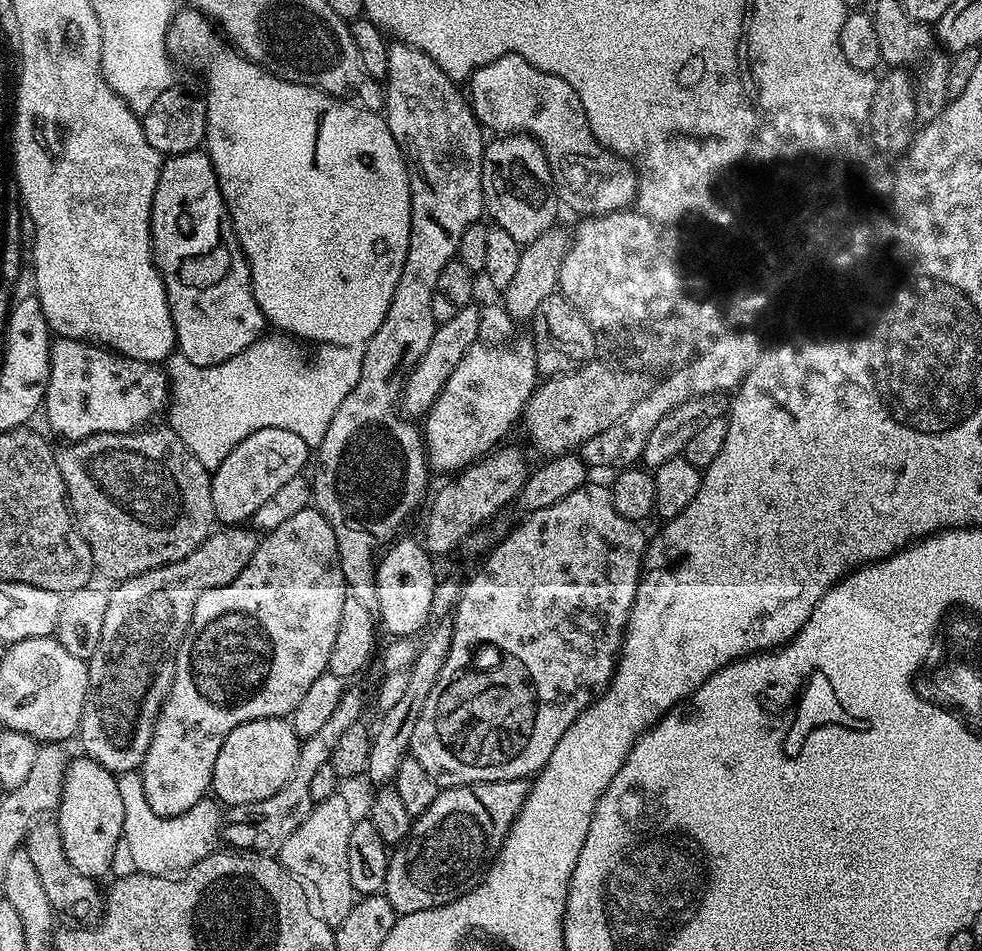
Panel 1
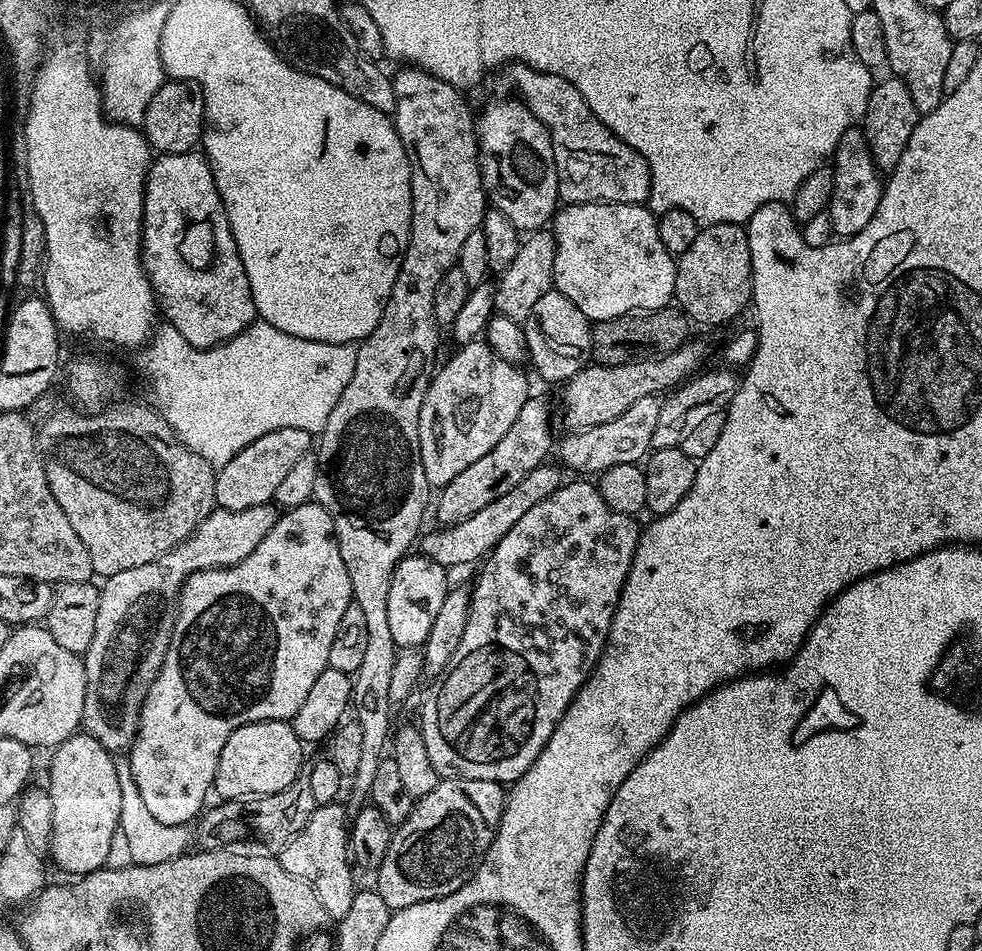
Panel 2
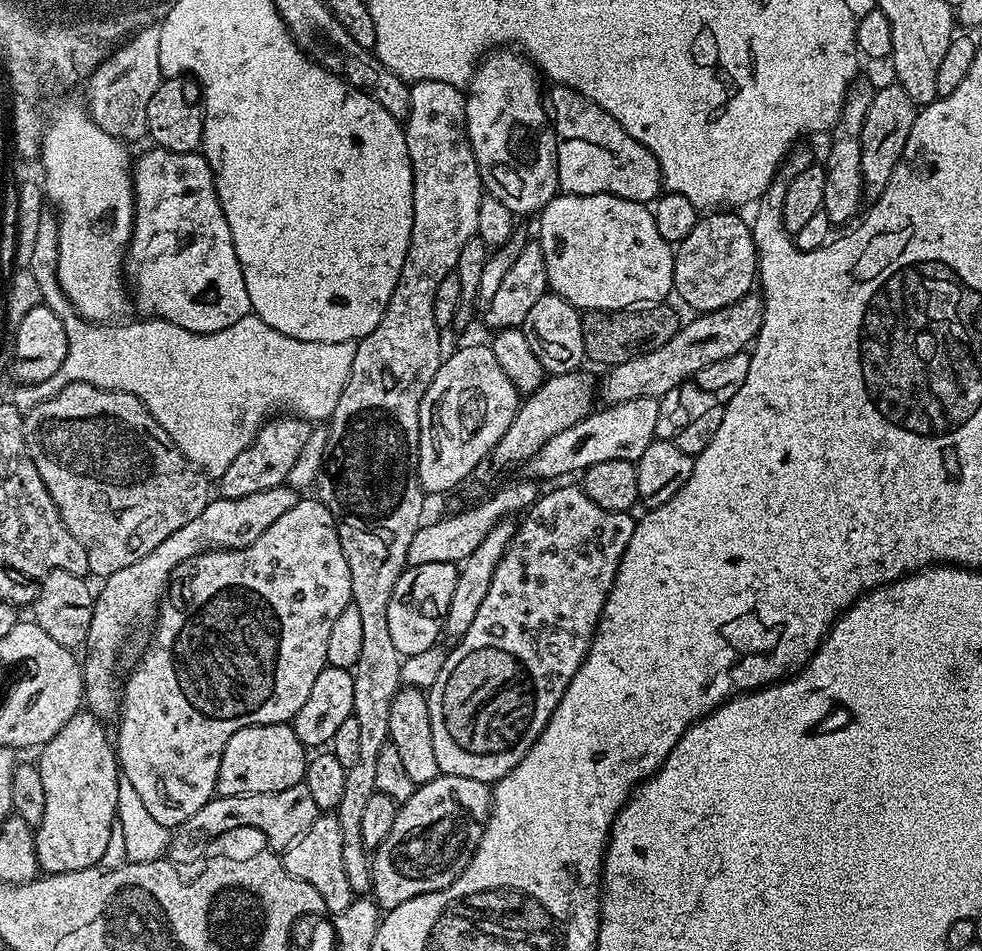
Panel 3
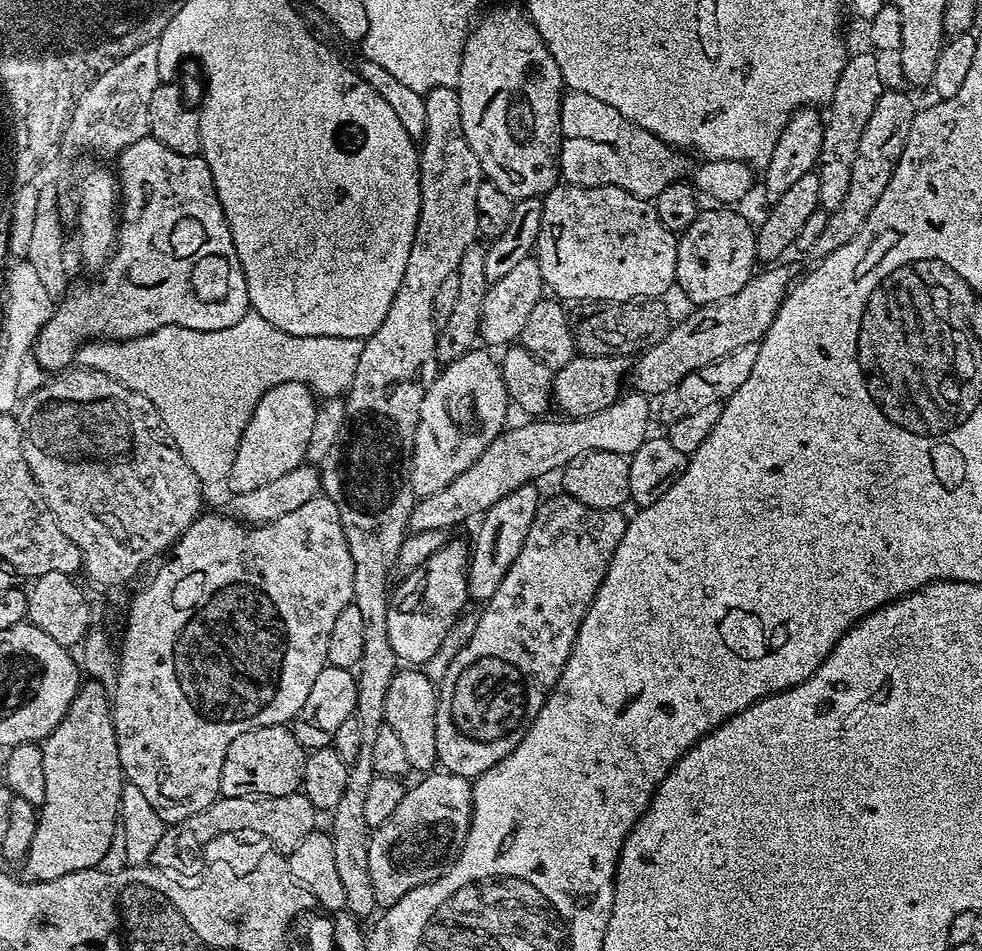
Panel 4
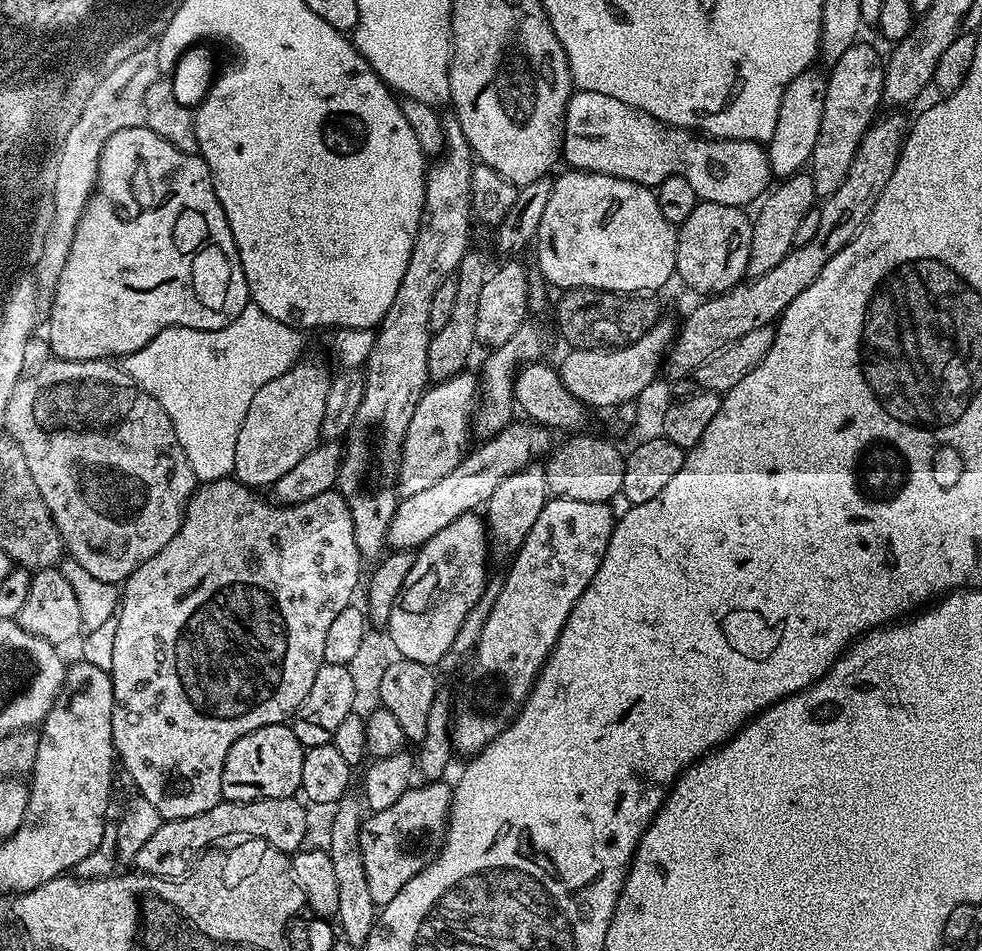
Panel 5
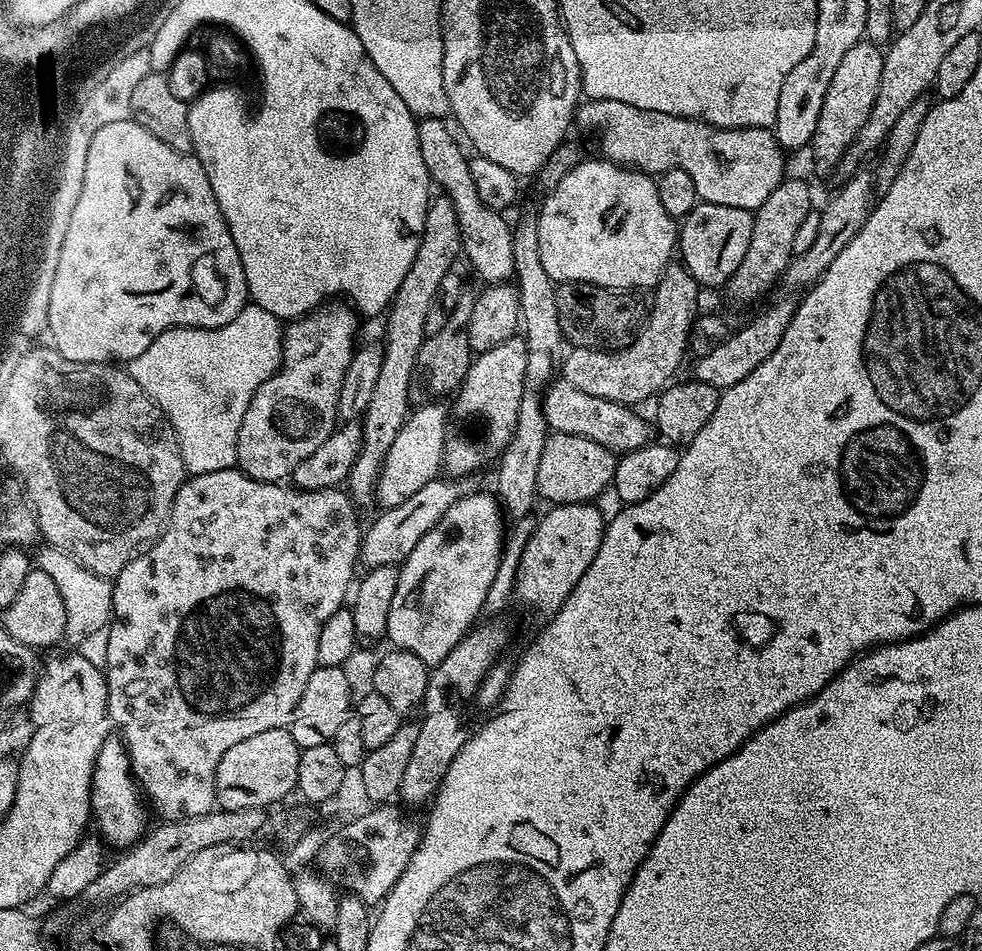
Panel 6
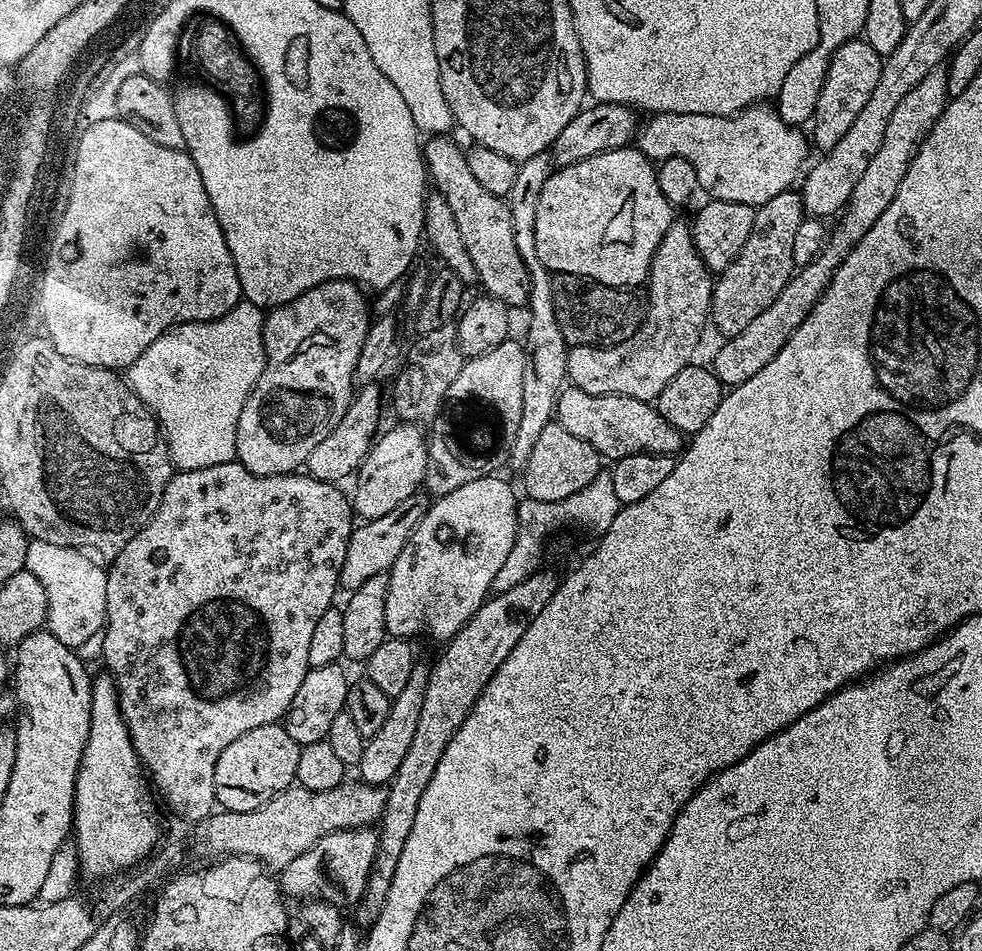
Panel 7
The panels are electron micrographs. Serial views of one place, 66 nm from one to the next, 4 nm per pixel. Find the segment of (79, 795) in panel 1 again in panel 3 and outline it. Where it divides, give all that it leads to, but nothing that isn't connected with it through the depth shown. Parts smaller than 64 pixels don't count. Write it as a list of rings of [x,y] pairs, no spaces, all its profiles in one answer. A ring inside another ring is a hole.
[[[81,710],[50,738],[48,744],[39,749],[38,767],[42,774],[42,786],[46,790],[46,810],[42,822],[35,829],[36,857],[45,873],[73,872],[86,870],[100,864],[102,854],[106,854],[106,842],[110,842],[112,826],[116,823],[118,806],[118,782],[122,775],[116,759],[116,749],[105,725],[95,714]]]

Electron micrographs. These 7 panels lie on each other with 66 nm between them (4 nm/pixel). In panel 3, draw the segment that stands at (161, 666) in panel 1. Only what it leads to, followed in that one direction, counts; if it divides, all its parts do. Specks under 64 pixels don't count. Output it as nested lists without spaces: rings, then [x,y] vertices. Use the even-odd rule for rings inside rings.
[[[287,483],[277,488],[258,490],[248,494],[246,498],[209,499],[206,510],[194,518],[194,522],[186,522],[182,530],[174,530],[166,542],[154,546],[146,558],[138,558],[134,566],[126,566],[123,570],[114,570],[114,574],[103,577],[104,584],[94,596],[90,630],[86,641],[88,653],[82,656],[84,673],[84,699],[87,711],[92,712],[101,722],[115,721],[120,714],[121,688],[125,680],[137,664],[140,663],[142,649],[151,641],[156,622],[156,613],[164,599],[166,585],[172,571],[198,552],[219,550],[222,548],[245,548],[250,546],[286,510],[296,505],[298,492]]]

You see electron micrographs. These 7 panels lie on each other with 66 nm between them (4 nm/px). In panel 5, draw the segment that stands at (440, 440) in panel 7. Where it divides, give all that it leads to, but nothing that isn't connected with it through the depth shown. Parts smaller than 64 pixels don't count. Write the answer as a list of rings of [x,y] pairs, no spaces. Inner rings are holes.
[[[526,322],[514,330],[514,334],[502,346],[491,349],[484,360],[484,369],[478,372],[478,403],[474,414],[474,432],[480,438],[497,436],[507,424],[513,423],[514,412],[513,392],[515,390],[515,378],[523,365],[536,362],[541,359],[544,352],[544,332],[533,322]]]

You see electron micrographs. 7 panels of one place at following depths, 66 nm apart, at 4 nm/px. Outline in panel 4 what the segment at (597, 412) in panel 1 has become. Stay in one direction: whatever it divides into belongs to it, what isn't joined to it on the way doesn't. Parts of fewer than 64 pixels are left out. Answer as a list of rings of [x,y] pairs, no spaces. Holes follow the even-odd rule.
[[[768,266],[757,271],[738,290],[738,294],[730,294],[730,298],[718,298],[718,302],[710,302],[693,307],[692,313],[685,320],[675,321],[668,332],[654,346],[644,349],[635,357],[630,368],[630,384],[637,392],[643,392],[649,398],[657,398],[663,392],[675,389],[686,378],[686,374],[698,371],[702,366],[714,362],[718,358],[728,356],[738,346],[759,344],[766,330],[774,322],[782,302],[788,297],[788,290],[794,283],[794,275],[788,268]]]

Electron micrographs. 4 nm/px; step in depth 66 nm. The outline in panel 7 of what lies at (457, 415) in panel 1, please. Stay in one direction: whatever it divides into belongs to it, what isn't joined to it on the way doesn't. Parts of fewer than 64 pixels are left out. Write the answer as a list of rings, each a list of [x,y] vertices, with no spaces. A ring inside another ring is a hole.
[[[396,422],[393,428],[385,427],[377,435],[372,449],[360,463],[355,473],[356,489],[350,492],[352,511],[361,521],[382,518],[382,514],[390,514],[398,502],[406,502],[406,498],[417,495],[424,484],[424,475],[428,469],[428,440],[426,432],[419,424]]]

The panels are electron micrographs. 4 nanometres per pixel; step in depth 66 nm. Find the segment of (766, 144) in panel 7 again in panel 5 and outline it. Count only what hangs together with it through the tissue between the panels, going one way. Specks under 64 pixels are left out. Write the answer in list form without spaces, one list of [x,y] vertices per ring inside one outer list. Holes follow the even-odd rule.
[[[586,90],[585,92],[573,91],[572,97],[568,99],[566,106],[566,114],[564,115],[564,147],[562,149],[562,160],[569,169],[578,172],[597,172],[598,174],[610,174],[614,178],[622,178],[629,180],[635,184],[645,184],[647,188],[655,189],[656,185],[661,184],[666,178],[671,176],[681,176],[686,178],[686,182],[690,182],[690,186],[694,189],[697,201],[709,200],[710,202],[718,202],[722,206],[734,206],[735,208],[744,208],[748,206],[751,200],[759,201],[761,197],[769,191],[770,183],[773,179],[772,166],[768,162],[768,153],[763,143],[754,140],[718,140],[709,138],[703,134],[697,134],[695,131],[686,128],[676,128],[672,124],[664,124],[658,118],[654,118],[650,114],[646,114],[642,110],[638,110],[634,106],[626,106],[626,102],[618,102],[618,98],[610,98],[610,94],[598,94],[594,90]]]

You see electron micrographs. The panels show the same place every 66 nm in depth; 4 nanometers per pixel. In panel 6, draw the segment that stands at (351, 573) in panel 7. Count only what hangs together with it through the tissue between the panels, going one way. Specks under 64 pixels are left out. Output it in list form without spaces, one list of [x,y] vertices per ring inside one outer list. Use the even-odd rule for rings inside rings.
[[[437,478],[426,482],[422,490],[418,490],[406,502],[402,502],[393,508],[383,509],[380,517],[372,525],[363,529],[360,537],[360,556],[359,563],[365,569],[377,568],[378,566],[397,566],[403,564],[410,550],[422,542],[422,534],[426,534],[439,522],[442,514],[454,506],[454,502],[465,495],[466,488],[463,483],[457,482],[452,478]]]

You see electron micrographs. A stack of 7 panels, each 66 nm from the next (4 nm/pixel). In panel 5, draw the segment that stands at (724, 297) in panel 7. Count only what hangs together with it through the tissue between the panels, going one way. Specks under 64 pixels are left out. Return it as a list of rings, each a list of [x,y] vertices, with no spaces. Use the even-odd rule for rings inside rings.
[[[796,173],[785,177],[779,184],[781,185],[778,188],[773,187],[767,193],[759,205],[761,208],[758,214],[755,213],[753,217],[750,262],[747,263],[749,277],[765,276],[774,266],[782,262],[782,258],[794,246],[794,235],[799,223],[805,218],[809,209],[815,207],[818,198],[811,173]]]

